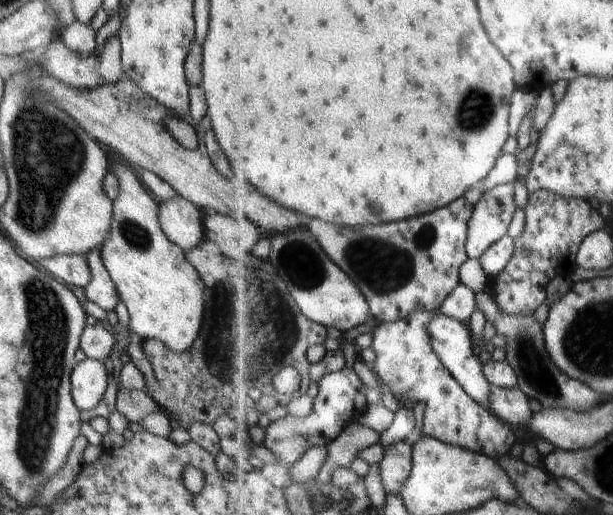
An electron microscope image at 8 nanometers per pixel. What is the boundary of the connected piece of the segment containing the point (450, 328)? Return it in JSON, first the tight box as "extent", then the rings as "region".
{"extent":[428,313,493,408],"region":[[[438,313],[437,319],[433,319],[433,323],[428,329],[432,335],[433,347],[437,355],[443,360],[443,363],[464,384],[465,389],[469,392],[469,395],[473,396],[473,399],[476,399],[479,403],[484,404],[486,408],[489,408],[491,405],[489,399],[493,395],[492,383],[489,381],[488,376],[485,375],[484,364],[473,353],[476,345],[473,342],[469,325],[452,317],[445,316],[442,313]]]}

